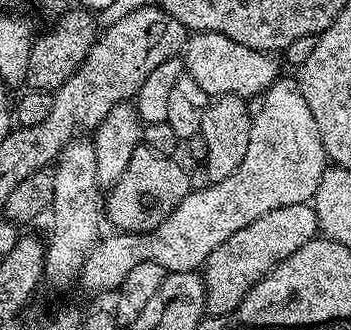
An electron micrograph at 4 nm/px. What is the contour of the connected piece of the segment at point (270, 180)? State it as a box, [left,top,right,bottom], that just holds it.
[80,77,328,292]

